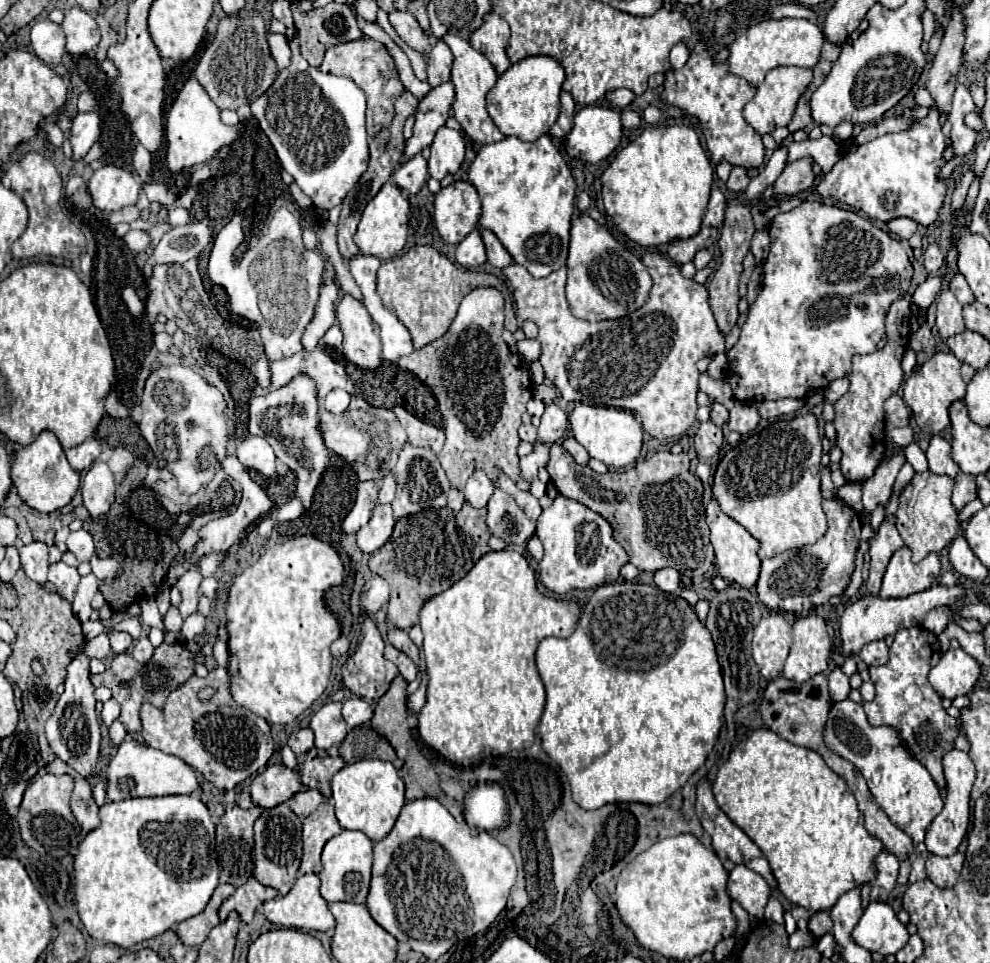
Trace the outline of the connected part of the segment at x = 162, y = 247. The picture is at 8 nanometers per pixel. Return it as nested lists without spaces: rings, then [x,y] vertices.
[[[207,218],[170,229],[160,239],[160,243],[152,249],[150,257],[146,259],[146,263],[142,267],[146,279],[152,277],[152,267],[154,265],[184,263],[184,261],[188,261],[192,257],[198,257],[202,253],[202,249],[210,243],[211,234]]]

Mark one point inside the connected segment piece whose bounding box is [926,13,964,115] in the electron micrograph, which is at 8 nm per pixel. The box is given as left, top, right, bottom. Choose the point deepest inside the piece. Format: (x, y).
(941, 82)

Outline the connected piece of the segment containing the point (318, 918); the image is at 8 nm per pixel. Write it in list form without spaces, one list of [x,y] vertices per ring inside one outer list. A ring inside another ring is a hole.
[[[302,875],[288,895],[264,903],[266,919],[276,927],[294,927],[300,931],[328,931],[334,927],[334,915],[320,895],[318,875]]]

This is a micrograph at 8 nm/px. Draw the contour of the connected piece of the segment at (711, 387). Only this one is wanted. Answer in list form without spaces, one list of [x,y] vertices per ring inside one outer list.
[[[700,373],[700,379],[698,379],[698,389],[702,393],[706,393],[710,399],[722,403],[726,409],[730,409],[734,405],[734,393],[732,393],[732,387],[728,385],[726,379],[710,379],[706,373]]]

